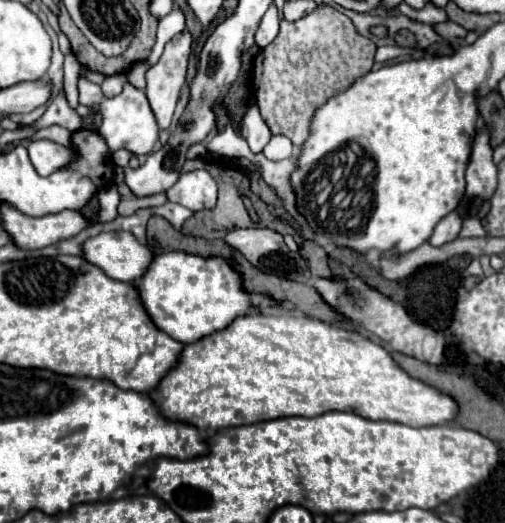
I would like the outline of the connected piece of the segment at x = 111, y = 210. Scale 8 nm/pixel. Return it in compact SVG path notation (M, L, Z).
M111 184L107 190L103 188L97 194L97 198L99 198L99 206L101 206L101 210L99 210L99 222L109 222L109 220L117 218L117 204L121 200L119 192L117 192L117 186Z

